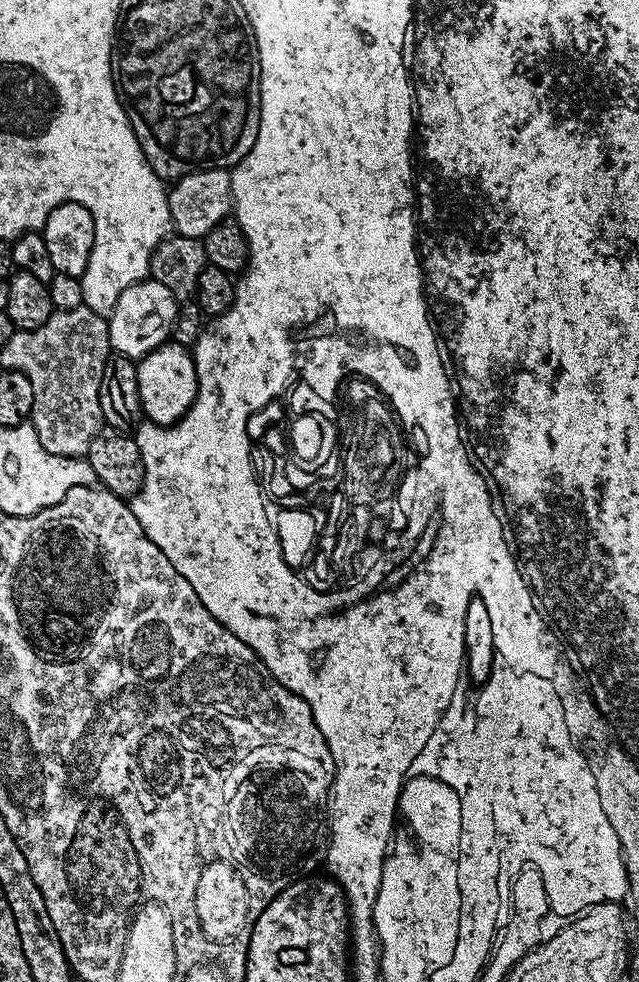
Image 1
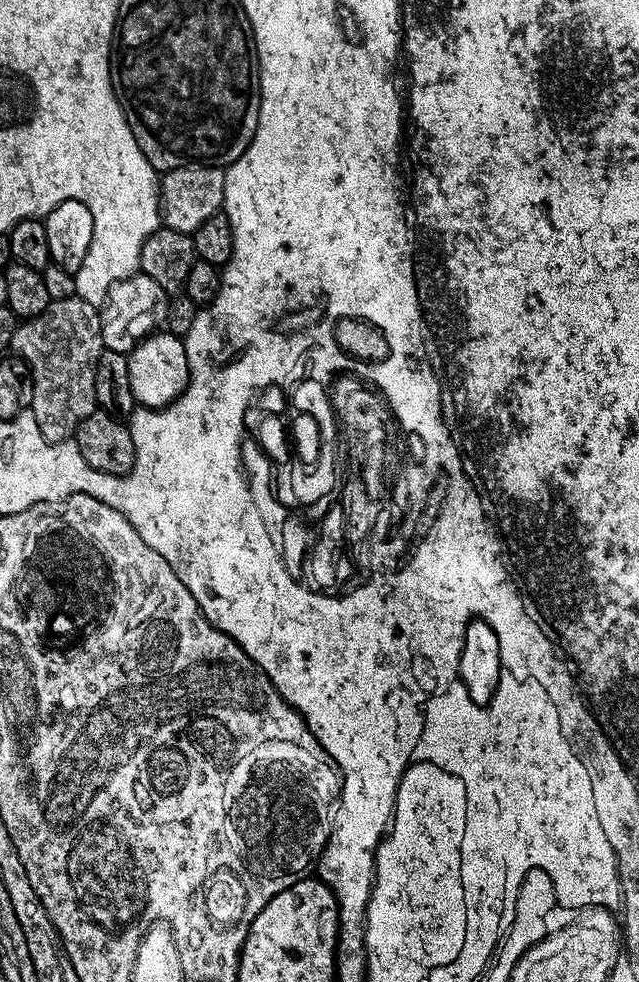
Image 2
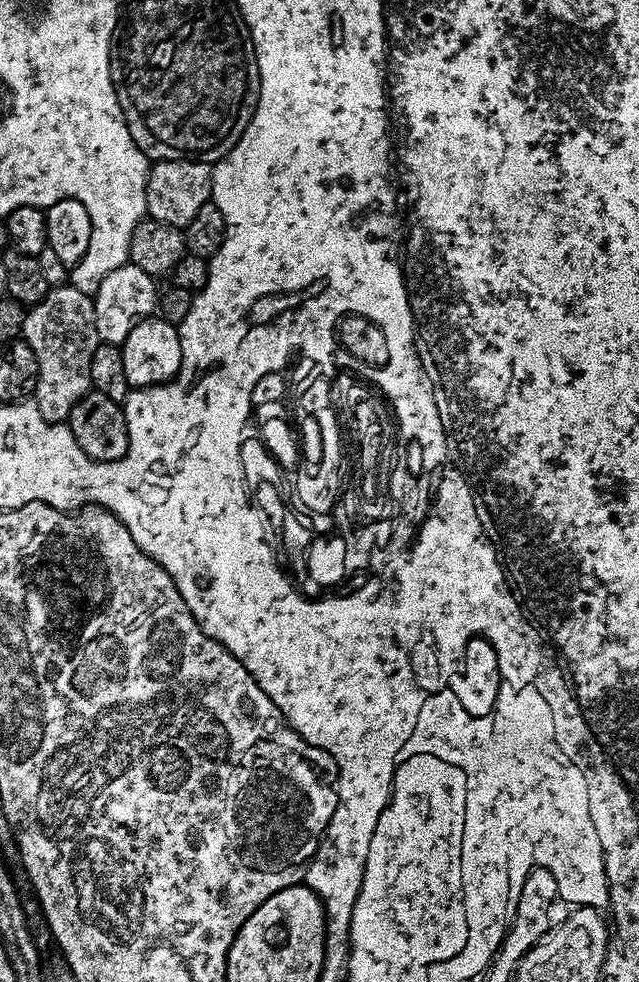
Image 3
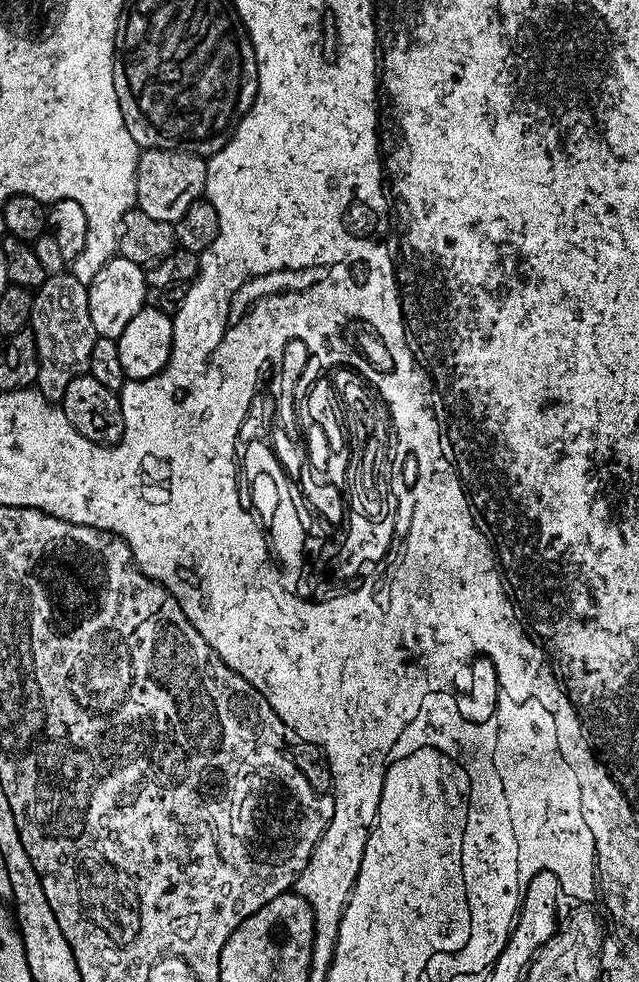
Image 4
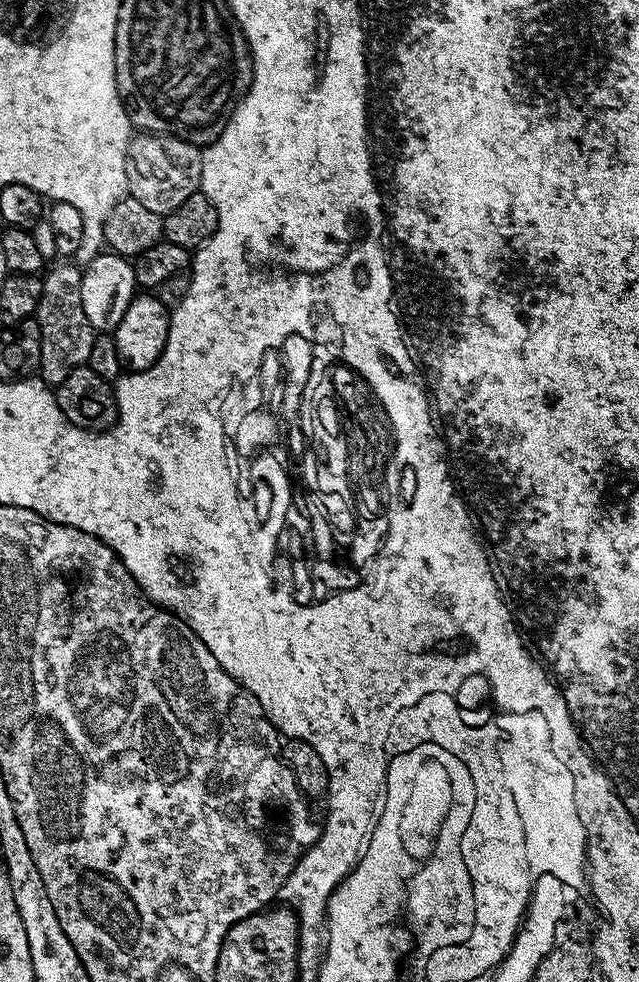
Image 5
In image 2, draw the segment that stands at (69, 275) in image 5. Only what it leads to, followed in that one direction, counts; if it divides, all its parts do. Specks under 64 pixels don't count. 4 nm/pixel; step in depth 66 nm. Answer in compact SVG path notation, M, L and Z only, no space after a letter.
M77 295L52 301L46 306L46 310L42 310L42 314L17 323L11 351L25 360L28 369L32 371L34 398L30 411L38 422L38 430L42 430L44 439L51 444L67 441L79 424L98 408L96 367L101 352L105 351L105 346L100 333L100 314L97 305L86 302Z

